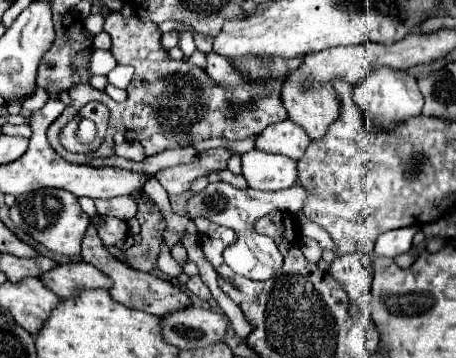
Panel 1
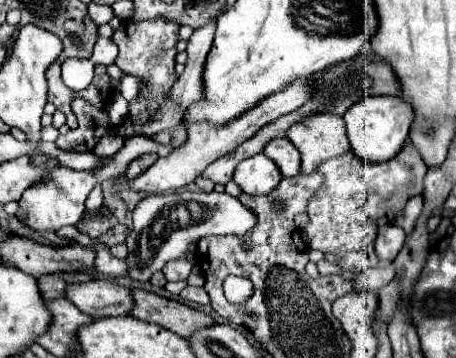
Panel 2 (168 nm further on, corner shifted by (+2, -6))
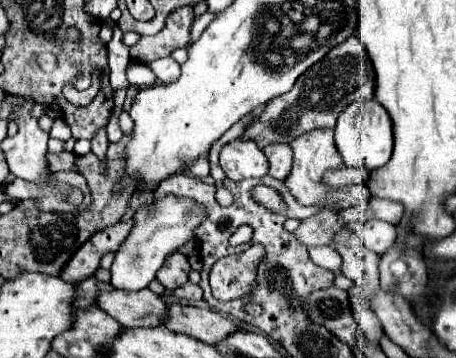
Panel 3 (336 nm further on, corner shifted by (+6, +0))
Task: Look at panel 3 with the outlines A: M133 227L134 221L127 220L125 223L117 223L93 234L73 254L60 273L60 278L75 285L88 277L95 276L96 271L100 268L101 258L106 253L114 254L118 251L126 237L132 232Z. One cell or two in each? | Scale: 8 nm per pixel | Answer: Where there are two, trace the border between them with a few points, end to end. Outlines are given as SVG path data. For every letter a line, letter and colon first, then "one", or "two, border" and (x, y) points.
A: one

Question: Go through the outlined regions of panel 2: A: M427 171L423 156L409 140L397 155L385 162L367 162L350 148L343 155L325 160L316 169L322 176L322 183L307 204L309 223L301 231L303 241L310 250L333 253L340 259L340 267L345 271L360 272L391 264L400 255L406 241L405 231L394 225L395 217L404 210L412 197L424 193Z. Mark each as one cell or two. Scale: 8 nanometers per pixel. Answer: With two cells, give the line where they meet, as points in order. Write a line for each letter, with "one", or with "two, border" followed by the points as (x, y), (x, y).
A: two, border (393, 224), (382, 226), (376, 233), (373, 241), (379, 264)

